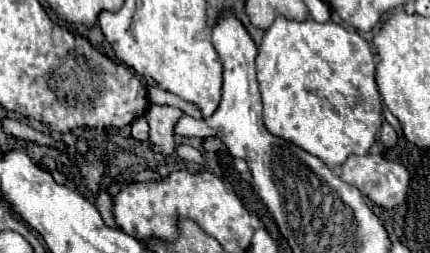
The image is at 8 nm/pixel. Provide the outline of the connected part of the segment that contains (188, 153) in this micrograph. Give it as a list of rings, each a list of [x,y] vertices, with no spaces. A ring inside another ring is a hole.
[[[182,144],[175,149],[175,152],[181,159],[201,164],[208,169],[208,164],[199,150],[189,145]]]

